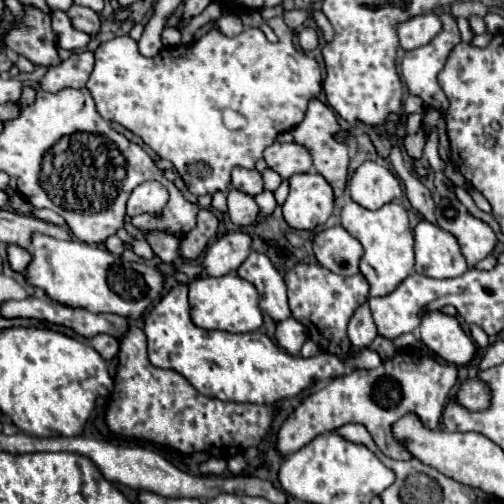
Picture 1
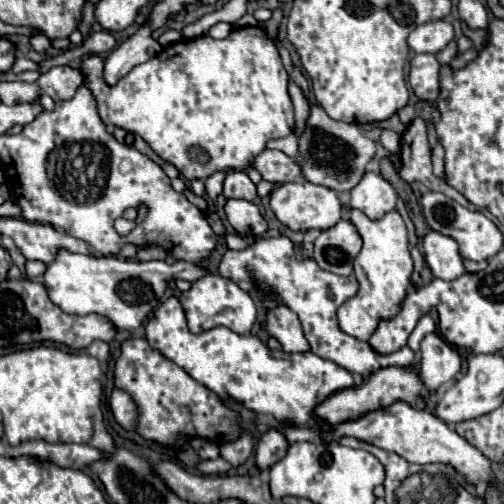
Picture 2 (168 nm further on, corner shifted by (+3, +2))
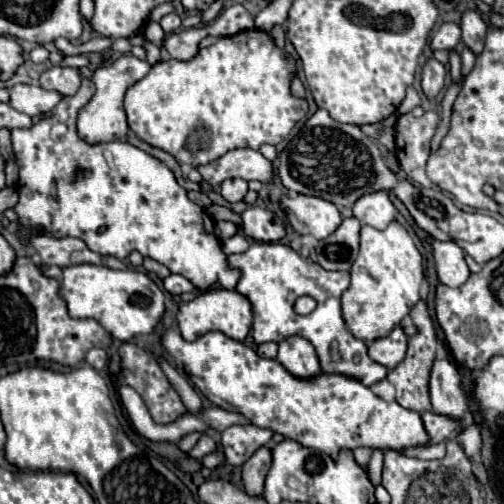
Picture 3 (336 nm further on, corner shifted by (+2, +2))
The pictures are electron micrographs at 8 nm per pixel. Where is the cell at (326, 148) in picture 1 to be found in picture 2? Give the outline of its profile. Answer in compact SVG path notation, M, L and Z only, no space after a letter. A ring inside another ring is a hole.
M289 80L289 96L291 96L291 102L295 106L295 136L301 134L303 126L305 126L305 120L309 116L309 104L307 104L307 98L303 94L303 90L293 82Z

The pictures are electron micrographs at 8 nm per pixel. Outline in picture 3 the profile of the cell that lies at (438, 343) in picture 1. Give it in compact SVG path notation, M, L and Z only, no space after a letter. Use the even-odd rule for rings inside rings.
M436 358L430 372L430 398L432 408L438 414L448 414L458 420L466 420L468 402L460 388L460 374L446 358Z

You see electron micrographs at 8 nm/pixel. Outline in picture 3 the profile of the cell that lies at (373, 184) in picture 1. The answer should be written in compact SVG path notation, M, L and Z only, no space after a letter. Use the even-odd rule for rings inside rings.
M384 190L360 196L352 210L360 222L364 222L372 228L378 228L378 230L386 228L396 216L396 208L390 202L388 192L384 192Z

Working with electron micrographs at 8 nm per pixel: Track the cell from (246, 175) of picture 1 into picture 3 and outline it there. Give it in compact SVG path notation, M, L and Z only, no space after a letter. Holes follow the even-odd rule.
M230 178L230 180L224 180L220 188L222 188L222 196L228 202L240 202L240 200L244 200L244 196L248 192L248 182L242 178Z

